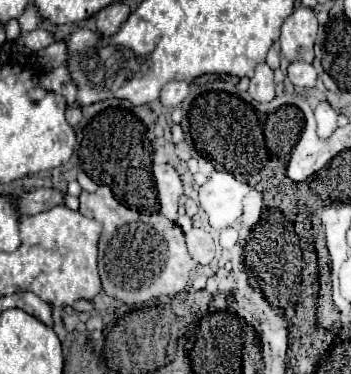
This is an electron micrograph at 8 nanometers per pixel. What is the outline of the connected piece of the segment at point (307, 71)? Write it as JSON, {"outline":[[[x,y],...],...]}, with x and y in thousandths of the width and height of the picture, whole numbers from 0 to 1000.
{"outline":[[[835,166],[823,171],[823,211],[843,235],[897,235],[903,187],[886,171]]]}

